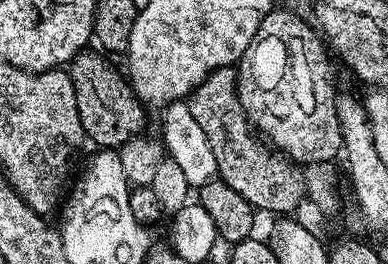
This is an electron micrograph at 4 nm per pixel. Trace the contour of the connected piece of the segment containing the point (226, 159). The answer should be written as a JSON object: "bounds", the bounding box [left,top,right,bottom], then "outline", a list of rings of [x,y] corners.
{"bounds":[187,67,306,213],"outline":[[[236,67],[216,68],[199,87],[193,89],[187,103],[191,114],[195,114],[195,122],[203,126],[203,134],[207,134],[211,150],[215,150],[219,179],[227,182],[231,190],[243,194],[243,198],[247,198],[247,202],[251,202],[254,209],[262,213],[296,213],[293,211],[300,206],[301,200],[306,199],[302,169],[295,166],[288,156],[275,154],[274,149],[264,139],[254,135],[248,127],[241,128],[243,111],[237,93]]]}

